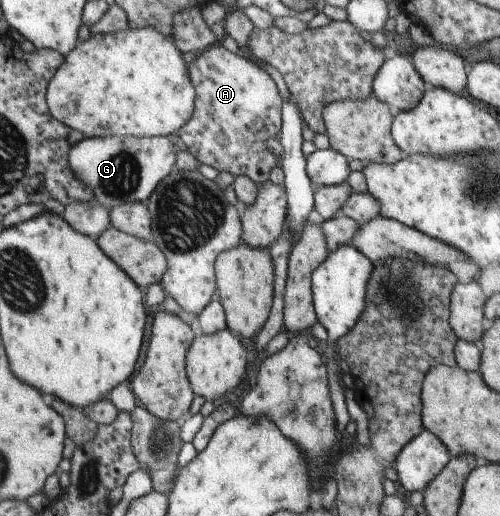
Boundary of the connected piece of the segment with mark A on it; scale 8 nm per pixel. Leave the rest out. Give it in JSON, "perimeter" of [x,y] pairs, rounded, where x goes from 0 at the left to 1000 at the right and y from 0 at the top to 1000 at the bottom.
{"perimeter":[[[430,85],[396,103],[392,114],[376,126],[378,143],[394,172],[392,215],[386,229],[354,256],[352,264],[364,269],[376,295],[396,314],[424,322],[436,333],[498,341],[516,359],[534,357],[554,318],[554,302],[534,283],[534,271],[558,266],[568,246],[568,194],[552,155],[546,155],[542,143],[514,122],[500,118],[478,101],[460,101],[442,85]]]}

